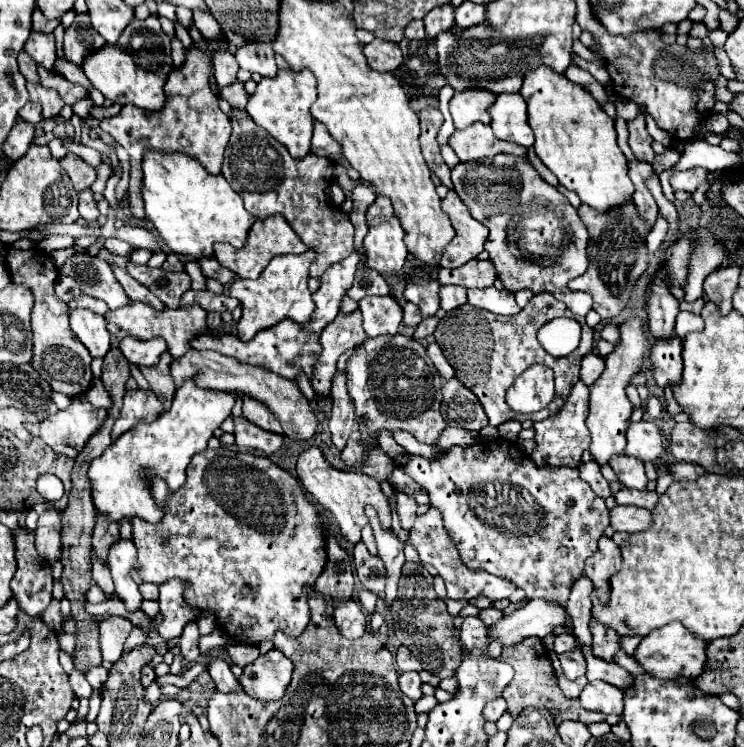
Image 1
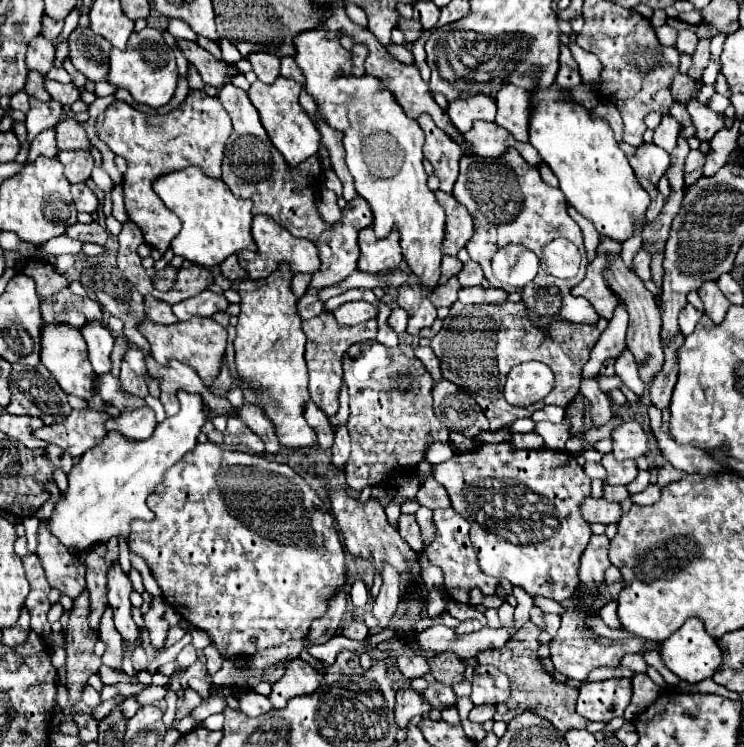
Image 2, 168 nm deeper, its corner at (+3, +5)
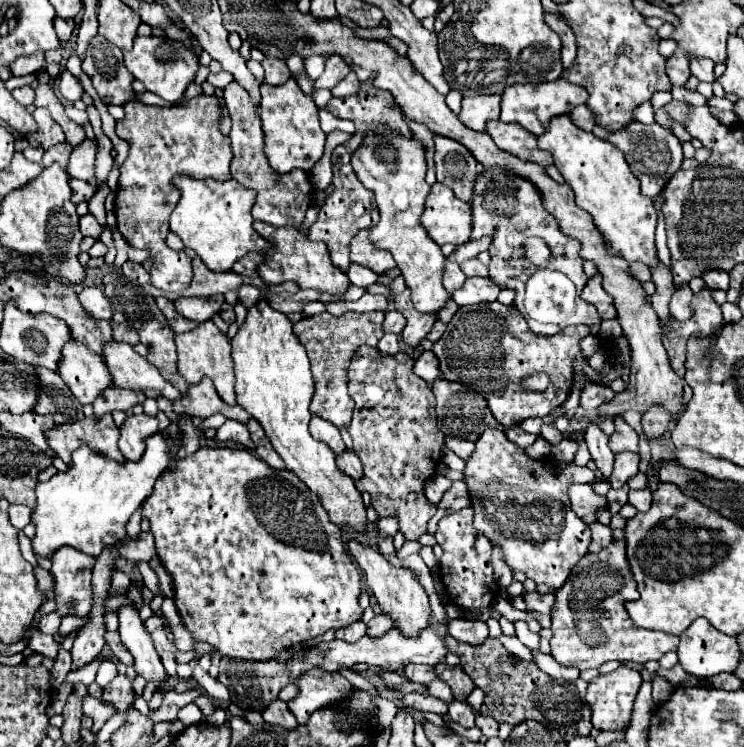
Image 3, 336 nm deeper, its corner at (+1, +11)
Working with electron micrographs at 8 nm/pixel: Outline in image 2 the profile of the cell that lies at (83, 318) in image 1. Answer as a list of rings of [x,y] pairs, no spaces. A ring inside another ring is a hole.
[[[91,322],[81,330],[87,346],[89,346],[89,358],[93,364],[93,370],[101,376],[111,372],[111,350],[113,350],[113,336],[111,332],[99,324]]]

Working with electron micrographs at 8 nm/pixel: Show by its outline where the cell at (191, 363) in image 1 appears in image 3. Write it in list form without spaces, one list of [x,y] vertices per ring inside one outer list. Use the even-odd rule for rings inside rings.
[[[317,416],[317,424],[311,424],[311,436],[315,436],[317,440],[329,444],[329,448],[339,454],[345,450],[345,444],[341,440],[341,434],[339,434],[339,428],[327,420],[323,420],[321,416]]]

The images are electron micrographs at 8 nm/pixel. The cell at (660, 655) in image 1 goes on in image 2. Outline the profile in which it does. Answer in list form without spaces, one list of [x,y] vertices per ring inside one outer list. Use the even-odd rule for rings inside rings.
[[[689,618],[671,638],[663,640],[659,652],[665,666],[689,684],[697,684],[705,678],[711,678],[721,666],[721,648],[717,646],[717,640],[705,632],[703,622],[697,618]]]

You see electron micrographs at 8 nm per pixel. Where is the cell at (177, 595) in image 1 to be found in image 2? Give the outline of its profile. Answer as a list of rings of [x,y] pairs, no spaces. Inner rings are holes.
[[[153,598],[149,612],[143,616],[145,620],[145,628],[149,630],[149,642],[153,650],[163,650],[165,648],[165,640],[167,640],[167,632],[169,632],[169,624],[163,618],[165,612],[165,602],[163,598]]]

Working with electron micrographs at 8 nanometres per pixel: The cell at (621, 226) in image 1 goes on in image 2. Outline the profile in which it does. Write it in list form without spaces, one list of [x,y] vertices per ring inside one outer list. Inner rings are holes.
[[[603,238],[599,248],[597,248],[597,258],[587,266],[587,276],[583,278],[581,284],[577,284],[571,294],[573,296],[583,296],[585,300],[589,300],[589,304],[595,308],[595,312],[605,318],[611,320],[613,310],[617,308],[617,296],[609,290],[605,278],[603,278],[603,266],[607,264],[605,254],[621,254],[621,244],[613,242],[611,238]]]

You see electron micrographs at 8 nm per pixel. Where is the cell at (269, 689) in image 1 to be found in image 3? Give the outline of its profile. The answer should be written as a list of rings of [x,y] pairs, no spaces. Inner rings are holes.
[[[311,668],[303,672],[293,680],[293,684],[299,688],[299,694],[297,698],[289,700],[287,706],[299,724],[305,724],[315,708],[323,708],[323,704],[339,700],[343,692],[351,692],[353,688],[339,672],[325,672],[323,668]]]

